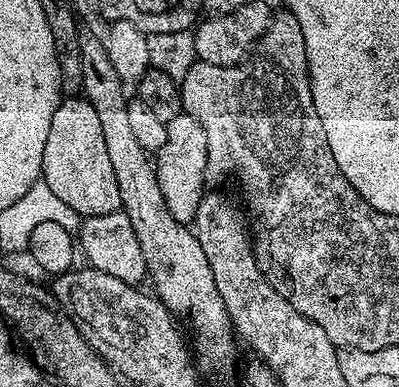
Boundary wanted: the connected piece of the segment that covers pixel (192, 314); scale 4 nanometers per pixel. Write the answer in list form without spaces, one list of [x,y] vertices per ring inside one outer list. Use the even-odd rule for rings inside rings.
[[[81,37],[79,52],[82,94],[98,112],[103,139],[106,140],[111,167],[114,168],[121,193],[120,209],[126,216],[130,216],[134,236],[138,236],[142,244],[147,277],[150,282],[152,278],[151,289],[160,303],[177,319],[188,318],[189,328],[196,333],[194,354],[199,365],[220,370],[231,364],[236,350],[232,344],[232,321],[222,296],[218,296],[218,287],[214,285],[210,260],[206,260],[206,252],[202,252],[202,244],[198,244],[195,233],[185,223],[174,220],[168,205],[164,203],[153,159],[149,151],[138,144],[130,119],[126,117],[130,101],[129,95],[124,95],[126,83],[118,76],[118,72],[114,72],[114,64],[110,64],[110,56],[106,56],[103,41],[99,37]]]

